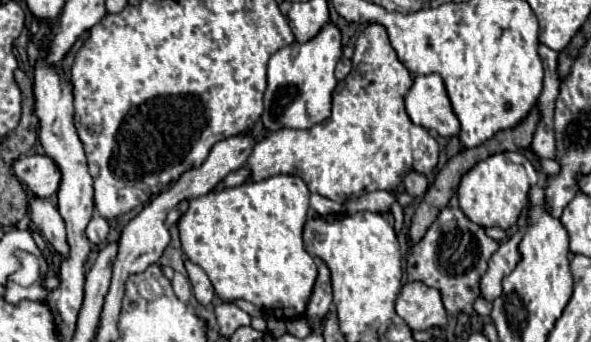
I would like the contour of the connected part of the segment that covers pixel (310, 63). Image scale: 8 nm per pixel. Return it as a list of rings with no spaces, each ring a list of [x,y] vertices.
[[[329,22],[315,38],[305,44],[293,42],[277,50],[267,66],[267,90],[263,126],[273,132],[277,128],[311,128],[331,114],[331,92],[337,84],[333,70],[341,58],[341,30]]]

